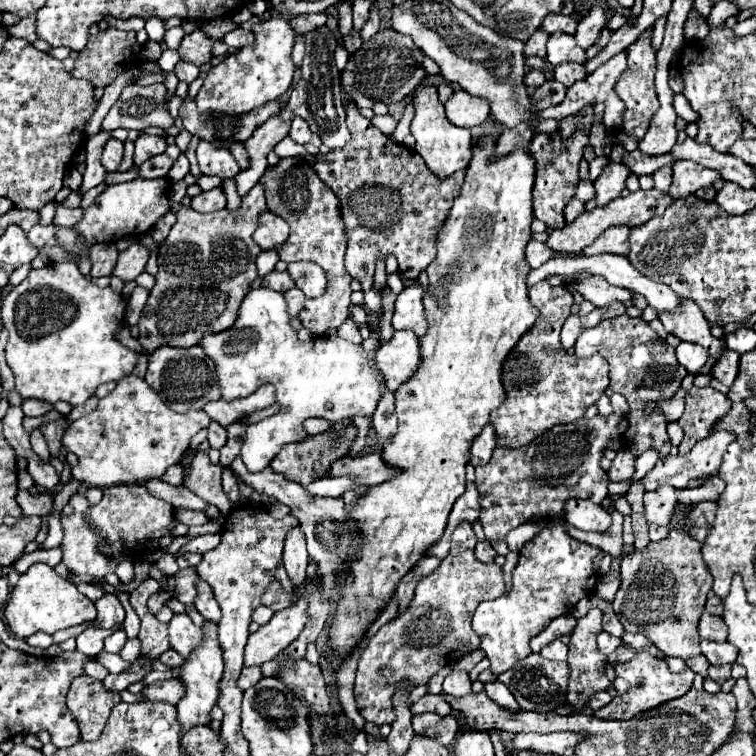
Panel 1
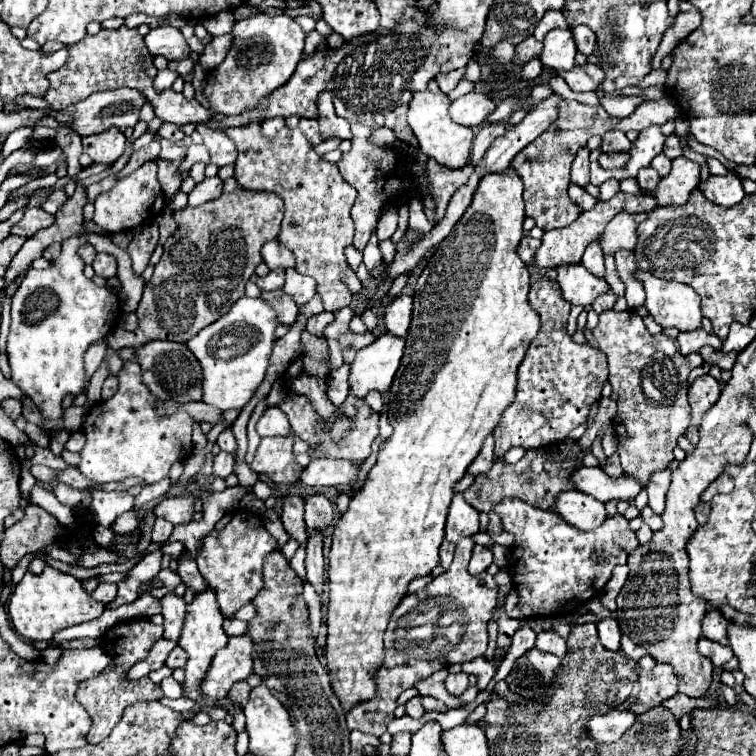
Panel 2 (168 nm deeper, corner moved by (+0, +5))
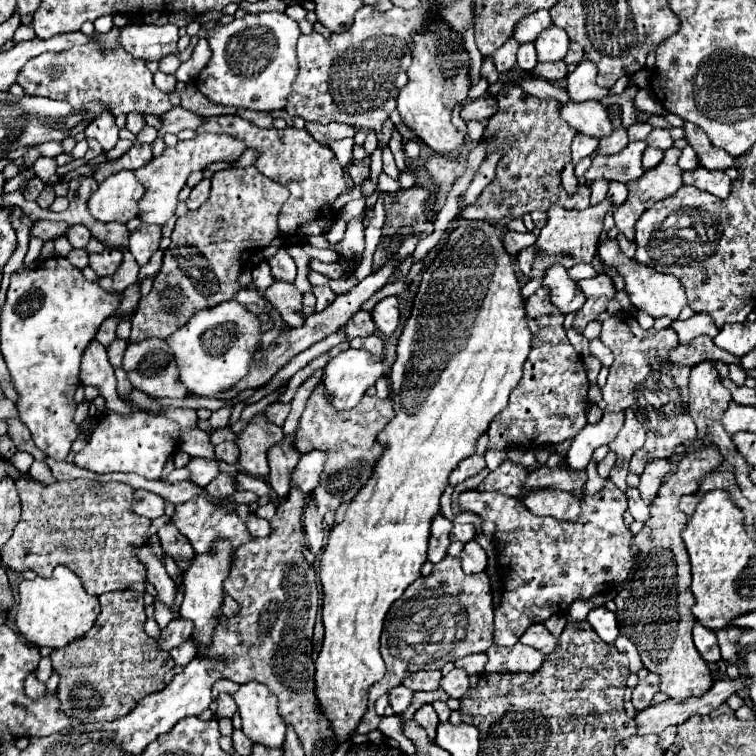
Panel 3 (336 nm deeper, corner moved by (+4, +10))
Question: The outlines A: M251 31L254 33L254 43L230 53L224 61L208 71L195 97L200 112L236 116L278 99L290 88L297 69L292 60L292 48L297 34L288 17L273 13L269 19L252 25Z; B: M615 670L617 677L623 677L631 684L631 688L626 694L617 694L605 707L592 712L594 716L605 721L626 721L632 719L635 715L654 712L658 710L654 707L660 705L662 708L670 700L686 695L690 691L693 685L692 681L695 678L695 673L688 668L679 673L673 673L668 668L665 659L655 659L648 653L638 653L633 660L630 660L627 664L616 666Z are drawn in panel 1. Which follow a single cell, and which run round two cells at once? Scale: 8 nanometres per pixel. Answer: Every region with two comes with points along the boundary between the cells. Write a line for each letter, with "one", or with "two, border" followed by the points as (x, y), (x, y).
A: one
B: one

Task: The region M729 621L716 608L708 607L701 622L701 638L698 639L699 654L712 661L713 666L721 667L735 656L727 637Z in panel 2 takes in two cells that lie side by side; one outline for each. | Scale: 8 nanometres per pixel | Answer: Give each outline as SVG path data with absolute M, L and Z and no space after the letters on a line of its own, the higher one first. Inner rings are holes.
M708 607L701 622L701 637L723 645L729 645L727 637L728 626L729 621L722 615L720 610Z
M705 637L698 639L697 649L699 654L702 654L702 656L712 661L713 666L718 667L721 667L725 662L728 662L732 656L735 656L730 645L713 642Z

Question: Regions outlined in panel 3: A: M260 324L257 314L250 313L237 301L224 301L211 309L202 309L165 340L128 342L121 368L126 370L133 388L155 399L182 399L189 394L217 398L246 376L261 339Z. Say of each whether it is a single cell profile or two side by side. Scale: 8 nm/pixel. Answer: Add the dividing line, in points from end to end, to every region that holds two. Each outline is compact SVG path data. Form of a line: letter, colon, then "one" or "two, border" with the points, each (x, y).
A: two, border (165, 339), (165, 343), (169, 347), (177, 365), (179, 380), (189, 393)

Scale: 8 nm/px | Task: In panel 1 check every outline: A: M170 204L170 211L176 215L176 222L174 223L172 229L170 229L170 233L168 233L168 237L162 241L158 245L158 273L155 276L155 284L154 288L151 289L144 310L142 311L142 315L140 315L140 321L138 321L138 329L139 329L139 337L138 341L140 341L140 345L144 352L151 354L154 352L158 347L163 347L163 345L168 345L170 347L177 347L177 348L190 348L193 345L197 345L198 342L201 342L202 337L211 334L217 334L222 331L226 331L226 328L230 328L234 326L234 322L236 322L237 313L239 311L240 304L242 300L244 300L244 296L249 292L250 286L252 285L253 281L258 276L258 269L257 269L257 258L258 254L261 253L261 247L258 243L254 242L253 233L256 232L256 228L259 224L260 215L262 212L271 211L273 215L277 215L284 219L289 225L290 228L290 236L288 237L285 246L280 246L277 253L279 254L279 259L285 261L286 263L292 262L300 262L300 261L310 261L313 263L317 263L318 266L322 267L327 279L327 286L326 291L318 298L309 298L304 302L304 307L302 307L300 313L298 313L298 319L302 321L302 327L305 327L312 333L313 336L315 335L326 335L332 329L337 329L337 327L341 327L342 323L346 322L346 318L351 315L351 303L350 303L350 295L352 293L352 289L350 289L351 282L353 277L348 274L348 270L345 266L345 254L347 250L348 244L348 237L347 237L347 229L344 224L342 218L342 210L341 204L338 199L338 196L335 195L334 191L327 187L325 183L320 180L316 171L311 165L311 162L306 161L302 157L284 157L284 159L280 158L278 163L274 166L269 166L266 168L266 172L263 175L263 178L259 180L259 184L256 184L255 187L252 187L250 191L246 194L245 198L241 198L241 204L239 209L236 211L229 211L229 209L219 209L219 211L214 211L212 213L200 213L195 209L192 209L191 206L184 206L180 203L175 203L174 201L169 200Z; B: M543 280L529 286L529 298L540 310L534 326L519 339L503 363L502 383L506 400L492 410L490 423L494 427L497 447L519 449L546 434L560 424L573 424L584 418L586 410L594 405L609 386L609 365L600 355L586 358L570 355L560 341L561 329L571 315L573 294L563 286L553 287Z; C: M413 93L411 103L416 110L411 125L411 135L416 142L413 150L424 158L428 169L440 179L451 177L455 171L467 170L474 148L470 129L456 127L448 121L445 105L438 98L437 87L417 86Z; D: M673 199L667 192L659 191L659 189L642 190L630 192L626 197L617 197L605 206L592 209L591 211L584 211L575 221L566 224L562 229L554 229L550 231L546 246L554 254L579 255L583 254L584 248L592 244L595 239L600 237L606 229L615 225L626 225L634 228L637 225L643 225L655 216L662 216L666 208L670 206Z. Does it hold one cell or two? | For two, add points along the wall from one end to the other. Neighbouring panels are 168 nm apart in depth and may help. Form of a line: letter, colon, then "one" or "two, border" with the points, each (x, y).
A: two, border (259, 184), (263, 188), (266, 206), (269, 209)
B: one
C: one
D: one

